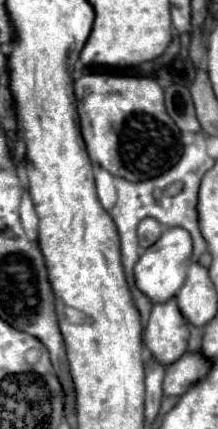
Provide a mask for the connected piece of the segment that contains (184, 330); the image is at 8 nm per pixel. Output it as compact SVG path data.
M175 300L153 304L151 318L143 334L143 344L151 350L153 358L163 366L173 364L187 352L187 340L189 328Z

